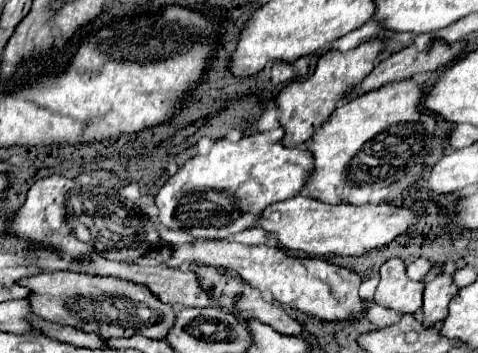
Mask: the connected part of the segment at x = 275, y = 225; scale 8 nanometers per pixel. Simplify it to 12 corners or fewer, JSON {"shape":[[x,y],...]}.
{"shape":[[308,195],[266,207],[256,227],[280,249],[362,255],[414,213]]}

